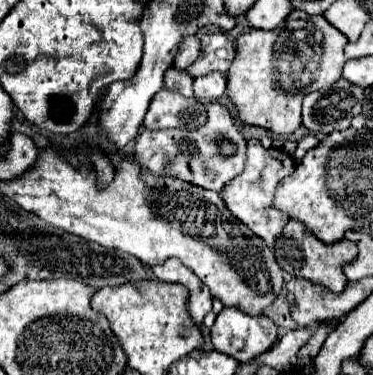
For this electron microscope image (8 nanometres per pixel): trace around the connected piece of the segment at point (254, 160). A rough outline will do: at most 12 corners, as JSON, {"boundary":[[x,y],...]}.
{"boundary":[[247,141],[243,173],[221,189],[231,215],[267,245],[289,223],[273,209],[297,163]]}

